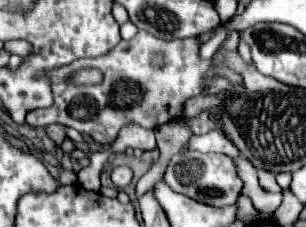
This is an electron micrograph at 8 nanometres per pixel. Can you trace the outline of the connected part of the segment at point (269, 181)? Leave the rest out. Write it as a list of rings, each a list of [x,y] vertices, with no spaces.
[[[259,170],[259,182],[265,190],[271,190],[271,192],[279,192],[281,188],[277,186],[275,182],[275,174],[273,172],[265,172],[265,170]]]

